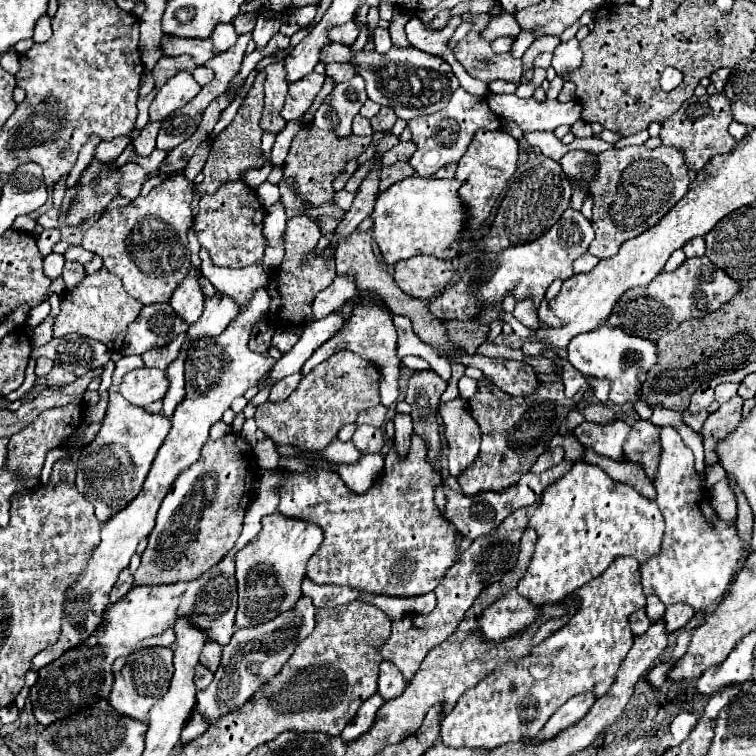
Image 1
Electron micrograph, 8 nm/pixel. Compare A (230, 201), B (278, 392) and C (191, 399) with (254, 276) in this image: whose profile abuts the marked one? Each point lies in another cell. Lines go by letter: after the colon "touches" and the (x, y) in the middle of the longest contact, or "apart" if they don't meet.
A: touches (224, 266)
B: apart
C: touches (251, 295)

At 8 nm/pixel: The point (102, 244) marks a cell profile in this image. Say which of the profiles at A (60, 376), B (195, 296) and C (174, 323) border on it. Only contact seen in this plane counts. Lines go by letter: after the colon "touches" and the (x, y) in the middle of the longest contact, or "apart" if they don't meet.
A: apart
B: touches (179, 283)
C: touches (157, 302)

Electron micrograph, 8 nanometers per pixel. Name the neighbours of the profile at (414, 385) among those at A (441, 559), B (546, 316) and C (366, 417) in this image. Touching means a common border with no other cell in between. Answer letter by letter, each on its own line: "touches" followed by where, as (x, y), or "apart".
A: touches (427, 449)
B: apart
C: apart

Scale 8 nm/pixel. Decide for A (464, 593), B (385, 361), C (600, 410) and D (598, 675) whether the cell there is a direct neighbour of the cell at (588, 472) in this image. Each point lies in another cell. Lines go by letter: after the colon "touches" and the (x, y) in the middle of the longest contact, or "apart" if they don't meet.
A: touches (531, 516)
B: apart
C: apart
D: touches (607, 568)

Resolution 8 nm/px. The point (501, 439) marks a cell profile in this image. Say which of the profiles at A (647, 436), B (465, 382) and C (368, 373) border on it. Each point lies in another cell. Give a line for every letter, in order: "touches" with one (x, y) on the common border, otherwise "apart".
A: apart
B: touches (475, 393)
C: apart

